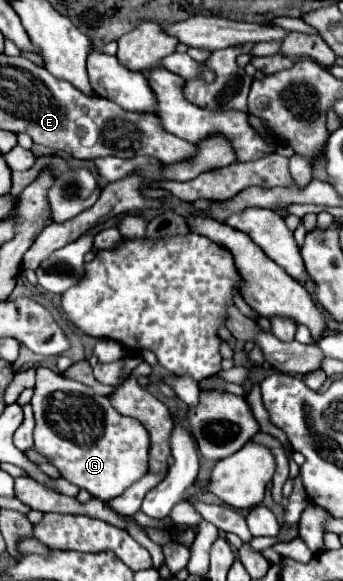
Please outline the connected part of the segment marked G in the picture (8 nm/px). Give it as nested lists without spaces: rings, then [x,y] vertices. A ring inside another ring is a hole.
[[[50,368],[36,370],[36,388],[32,396],[32,408],[36,418],[34,428],[34,450],[42,454],[52,466],[58,468],[60,476],[72,482],[78,488],[88,490],[92,496],[108,502],[120,496],[126,488],[130,488],[136,480],[140,480],[148,472],[148,448],[150,436],[146,428],[128,416],[122,416],[114,410],[106,396],[96,394],[90,386],[84,386],[76,380],[64,378]]]

